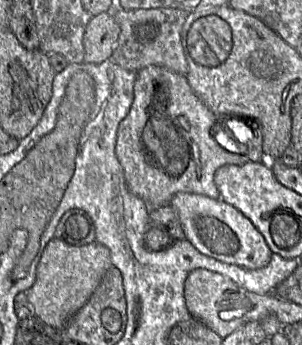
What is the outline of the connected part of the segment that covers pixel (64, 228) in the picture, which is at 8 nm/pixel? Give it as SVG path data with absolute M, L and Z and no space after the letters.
M81 209L66 211L54 231L54 238L69 245L83 246L95 241L95 226L91 217Z

